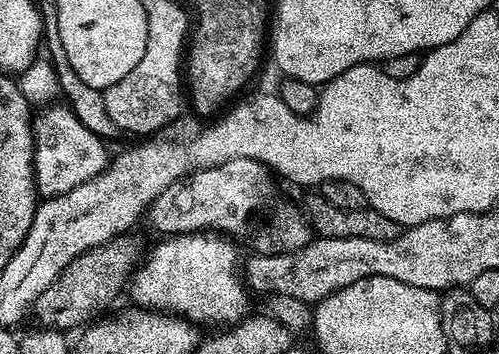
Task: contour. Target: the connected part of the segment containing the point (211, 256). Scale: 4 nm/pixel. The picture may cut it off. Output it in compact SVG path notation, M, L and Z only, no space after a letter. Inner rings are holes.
M191 233L185 235L172 235L163 238L150 251L150 256L143 258L138 263L136 270L130 276L128 295L135 299L139 308L147 311L161 311L167 315L181 317L188 323L203 325L202 323L224 323L220 325L237 325L247 318L251 310L250 299L246 296L247 284L240 274L240 259L238 263L238 251L234 248L235 240L221 233ZM186 243L186 271L194 275L191 279L178 279L174 270L178 267L178 255L174 250Z

